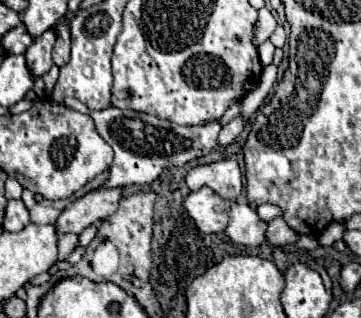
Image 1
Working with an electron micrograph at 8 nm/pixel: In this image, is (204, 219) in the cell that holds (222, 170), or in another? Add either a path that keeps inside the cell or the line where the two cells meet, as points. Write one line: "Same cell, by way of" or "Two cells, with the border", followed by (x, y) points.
Two cells, with the border (190, 192), (199, 191), (199, 189), (207, 186), (210, 187), (210, 190), (214, 191), (214, 194), (231, 203)

